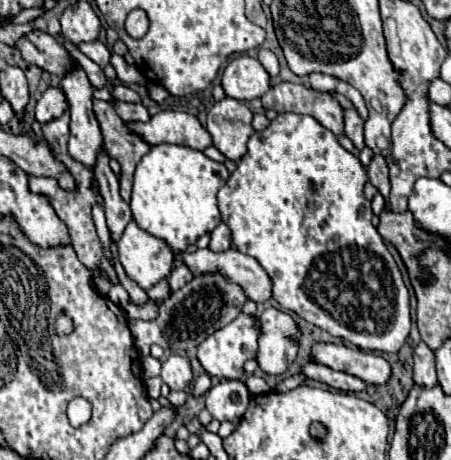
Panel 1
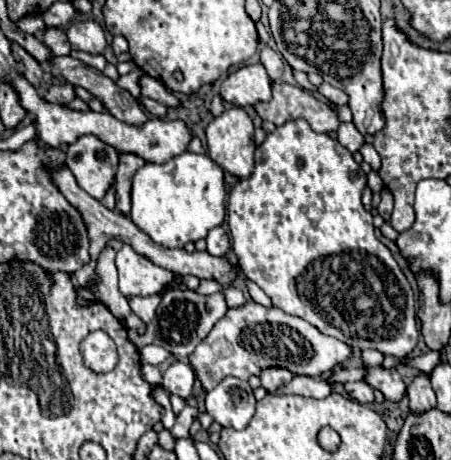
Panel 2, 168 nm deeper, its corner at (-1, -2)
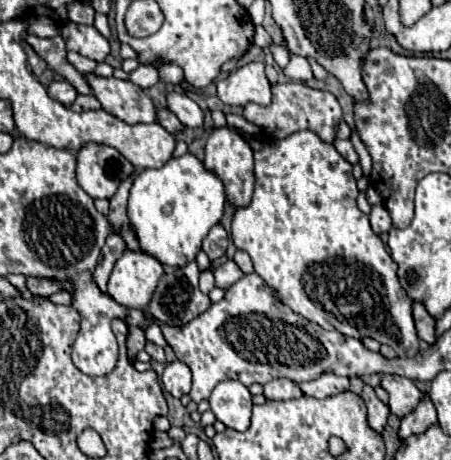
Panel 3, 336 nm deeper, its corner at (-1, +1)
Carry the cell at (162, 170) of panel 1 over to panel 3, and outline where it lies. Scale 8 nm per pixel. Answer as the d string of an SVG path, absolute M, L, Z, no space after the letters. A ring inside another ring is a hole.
M185 153L159 169L137 173L129 193L127 215L143 253L155 257L163 265L185 267L199 253L201 241L209 229L219 223L223 207L225 189L219 177L207 171L195 155Z

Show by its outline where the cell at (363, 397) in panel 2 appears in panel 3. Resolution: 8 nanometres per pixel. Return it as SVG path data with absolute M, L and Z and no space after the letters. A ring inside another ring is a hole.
M365 385L361 391L361 399L367 405L367 423L375 433L383 433L385 425L387 425L387 417L389 417L389 407L379 401L379 397L375 395L371 385Z

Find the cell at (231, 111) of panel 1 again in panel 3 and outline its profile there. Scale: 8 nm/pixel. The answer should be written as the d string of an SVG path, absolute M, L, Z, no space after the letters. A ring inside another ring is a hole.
M231 127L213 129L213 133L209 135L207 145L205 145L203 165L221 179L221 183L225 185L227 201L235 209L247 207L251 203L253 183L255 183L255 175L253 175L253 151L251 151L251 147L245 143L245 139L237 131L233 131Z

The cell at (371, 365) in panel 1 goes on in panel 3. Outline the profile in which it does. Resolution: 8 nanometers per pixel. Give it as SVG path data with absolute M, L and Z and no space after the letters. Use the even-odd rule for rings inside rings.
M383 375L381 387L389 393L389 409L399 419L409 415L425 399L425 393L407 377Z

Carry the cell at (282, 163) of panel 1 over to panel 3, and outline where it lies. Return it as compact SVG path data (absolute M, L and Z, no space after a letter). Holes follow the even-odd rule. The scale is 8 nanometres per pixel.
M299 131L287 139L265 143L255 153L253 201L249 207L237 209L233 217L235 247L251 255L255 271L277 291L279 301L295 313L323 329L337 329L355 339L373 337L393 347L399 357L415 357L419 353L419 337L411 315L413 303L399 287L395 261L373 233L369 217L355 203L359 191L351 169L351 163L333 145L323 143L311 131Z

